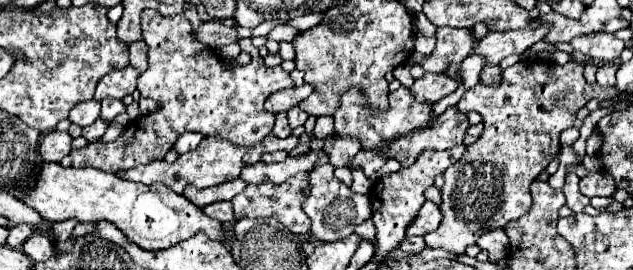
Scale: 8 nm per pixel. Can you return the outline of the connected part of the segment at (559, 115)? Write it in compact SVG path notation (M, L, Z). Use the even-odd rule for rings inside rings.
M552 60L518 62L502 72L500 88L488 88L484 84L476 84L474 88L470 88L462 96L456 108L480 112L484 118L484 132L474 144L466 148L464 156L444 172L444 188L442 188L442 204L440 204L444 218L438 230L424 234L426 246L462 254L466 246L476 244L476 240L484 232L492 228L502 228L508 222L518 220L524 212L528 212L532 204L530 184L556 158L556 148L560 148L560 132L574 124L576 112L588 100L594 98L608 100L614 97L616 97L615 86L603 87L596 82L588 84L584 80L584 66L574 60L570 60L564 66Z

